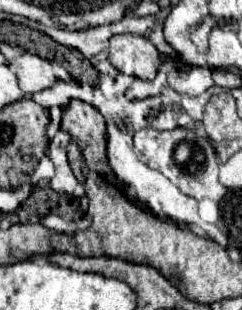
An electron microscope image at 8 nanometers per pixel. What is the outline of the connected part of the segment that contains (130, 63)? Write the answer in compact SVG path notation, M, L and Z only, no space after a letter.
M126 33L110 39L110 63L124 75L154 79L162 57L146 37Z

